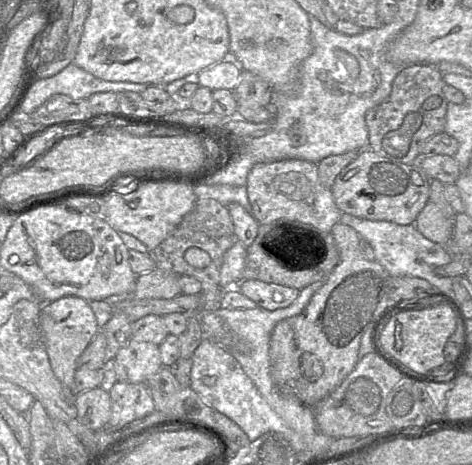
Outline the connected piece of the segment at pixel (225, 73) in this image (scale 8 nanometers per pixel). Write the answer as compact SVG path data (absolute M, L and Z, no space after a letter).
M222 60L215 65L198 73L198 85L210 90L228 89L234 90L239 82L242 69L236 62Z

